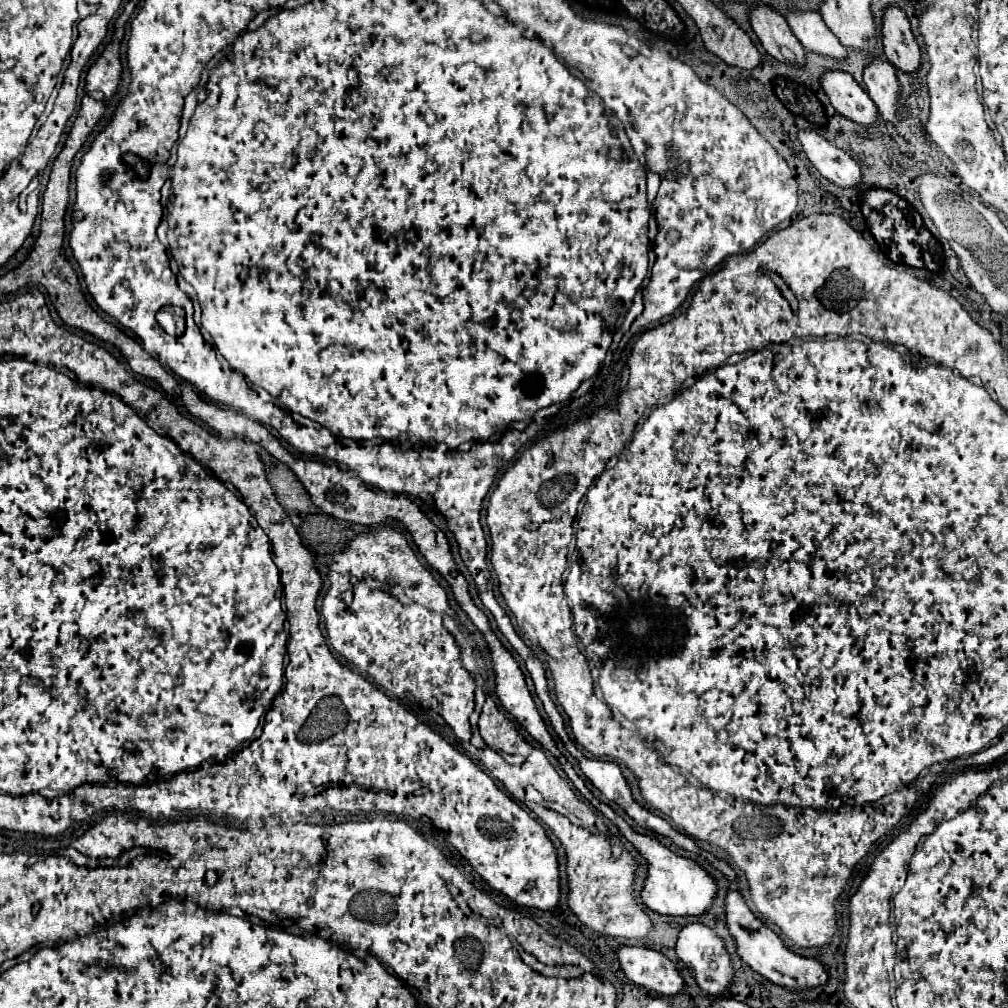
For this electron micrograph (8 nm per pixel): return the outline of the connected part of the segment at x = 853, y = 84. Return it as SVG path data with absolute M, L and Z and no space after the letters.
M826 70L820 76L822 88L830 98L832 106L846 118L858 124L874 124L876 122L876 106L870 96L862 90L862 86L852 78L850 72L844 70Z

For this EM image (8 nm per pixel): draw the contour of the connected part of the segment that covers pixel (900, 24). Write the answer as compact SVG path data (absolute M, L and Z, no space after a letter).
M894 4L882 14L882 46L886 58L904 72L914 72L920 66L920 46L912 36L906 12Z

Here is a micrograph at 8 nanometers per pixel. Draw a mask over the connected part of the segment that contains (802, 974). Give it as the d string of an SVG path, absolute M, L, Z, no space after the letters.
M728 890L724 904L726 904L726 926L736 942L736 952L754 972L762 974L764 978L772 980L774 984L780 984L780 986L786 986L792 990L814 988L814 986L826 984L826 980L828 980L826 968L818 960L802 958L802 956L790 952L784 946L784 942L752 914L752 910L746 906L746 902L738 894L738 890Z

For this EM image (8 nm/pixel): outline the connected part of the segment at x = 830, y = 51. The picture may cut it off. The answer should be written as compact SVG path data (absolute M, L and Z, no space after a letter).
M786 10L788 26L792 28L794 36L806 50L820 52L834 60L846 58L846 48L842 48L840 40L830 32L824 24L820 12L816 10Z

